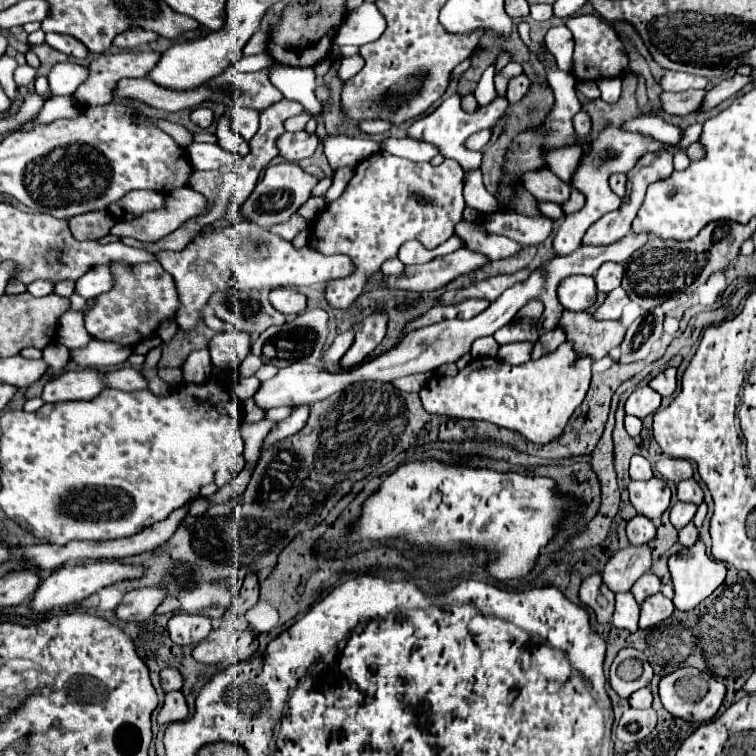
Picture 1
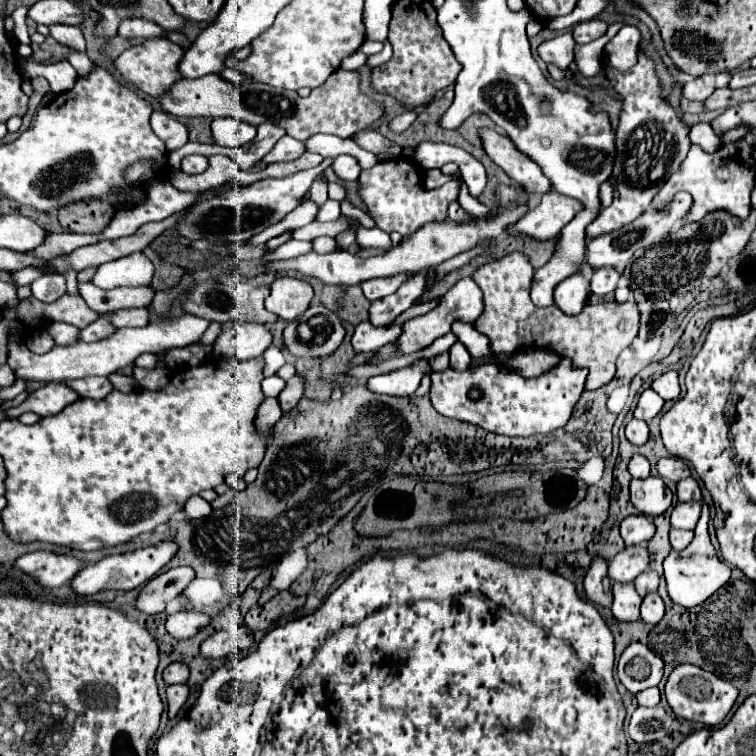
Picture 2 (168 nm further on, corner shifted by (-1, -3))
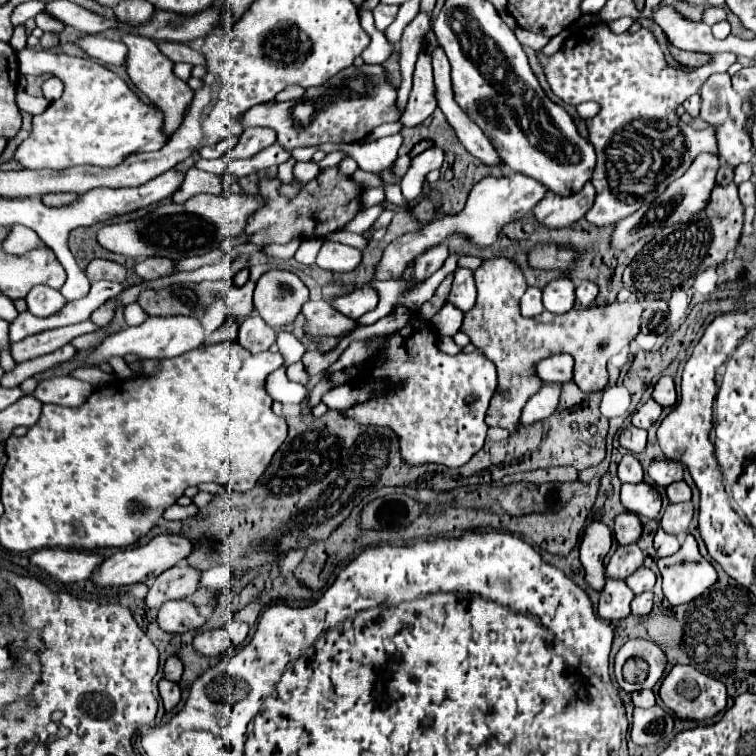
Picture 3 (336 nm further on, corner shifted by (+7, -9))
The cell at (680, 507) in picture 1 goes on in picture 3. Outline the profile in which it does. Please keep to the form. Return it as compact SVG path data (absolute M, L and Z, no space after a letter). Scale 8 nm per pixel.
M675 503L665 509L663 519L661 519L661 527L671 535L683 537L689 529L691 519L693 519L693 505L691 503Z

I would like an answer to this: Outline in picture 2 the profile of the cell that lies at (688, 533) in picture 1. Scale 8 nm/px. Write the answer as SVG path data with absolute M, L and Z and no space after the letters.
M671 529L669 533L669 539L671 539L671 547L677 549L677 551L683 551L691 539L693 539L693 531L683 531L683 529Z

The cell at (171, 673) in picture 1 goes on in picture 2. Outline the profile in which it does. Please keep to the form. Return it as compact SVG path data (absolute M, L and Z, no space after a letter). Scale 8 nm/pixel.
M171 663L165 671L163 671L163 681L165 685L179 685L179 683L187 683L189 679L189 669L183 663Z

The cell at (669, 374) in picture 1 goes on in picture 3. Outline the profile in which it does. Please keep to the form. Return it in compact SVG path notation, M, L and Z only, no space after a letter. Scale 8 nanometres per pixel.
M661 377L653 389L653 399L661 405L661 407L673 407L677 401L677 393L675 393L675 383L671 377Z

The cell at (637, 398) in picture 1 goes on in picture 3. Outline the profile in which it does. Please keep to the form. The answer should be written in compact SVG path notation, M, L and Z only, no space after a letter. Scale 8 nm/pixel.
M649 399L635 415L633 415L633 425L639 429L649 429L661 415L661 405L657 405L657 401Z

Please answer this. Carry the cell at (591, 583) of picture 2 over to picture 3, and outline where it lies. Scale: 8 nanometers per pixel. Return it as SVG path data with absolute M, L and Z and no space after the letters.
M591 521L585 527L585 533L583 533L583 539L581 539L581 545L579 545L581 563L587 571L585 579L597 591L601 591L603 585L605 585L603 557L611 549L611 541L613 541L611 529L601 521Z

